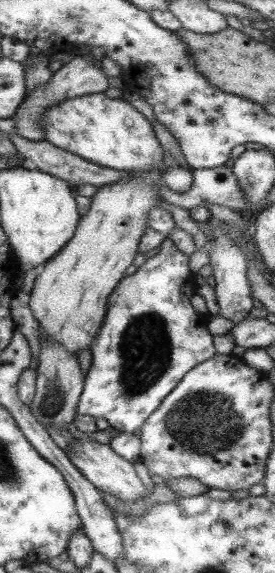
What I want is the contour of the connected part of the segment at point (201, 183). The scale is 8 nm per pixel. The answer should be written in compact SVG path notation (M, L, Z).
M214 166L210 169L192 169L192 185L183 193L169 190L164 184L158 188L158 195L173 206L194 210L205 202L227 206L229 210L244 213L246 196L230 167Z

